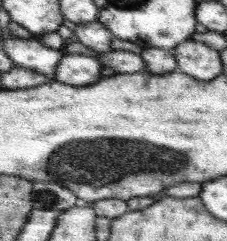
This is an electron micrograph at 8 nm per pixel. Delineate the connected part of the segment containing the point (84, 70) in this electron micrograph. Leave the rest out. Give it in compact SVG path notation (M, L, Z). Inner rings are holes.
M65 55L55 73L57 81L67 85L87 85L101 79L101 65L89 55Z

